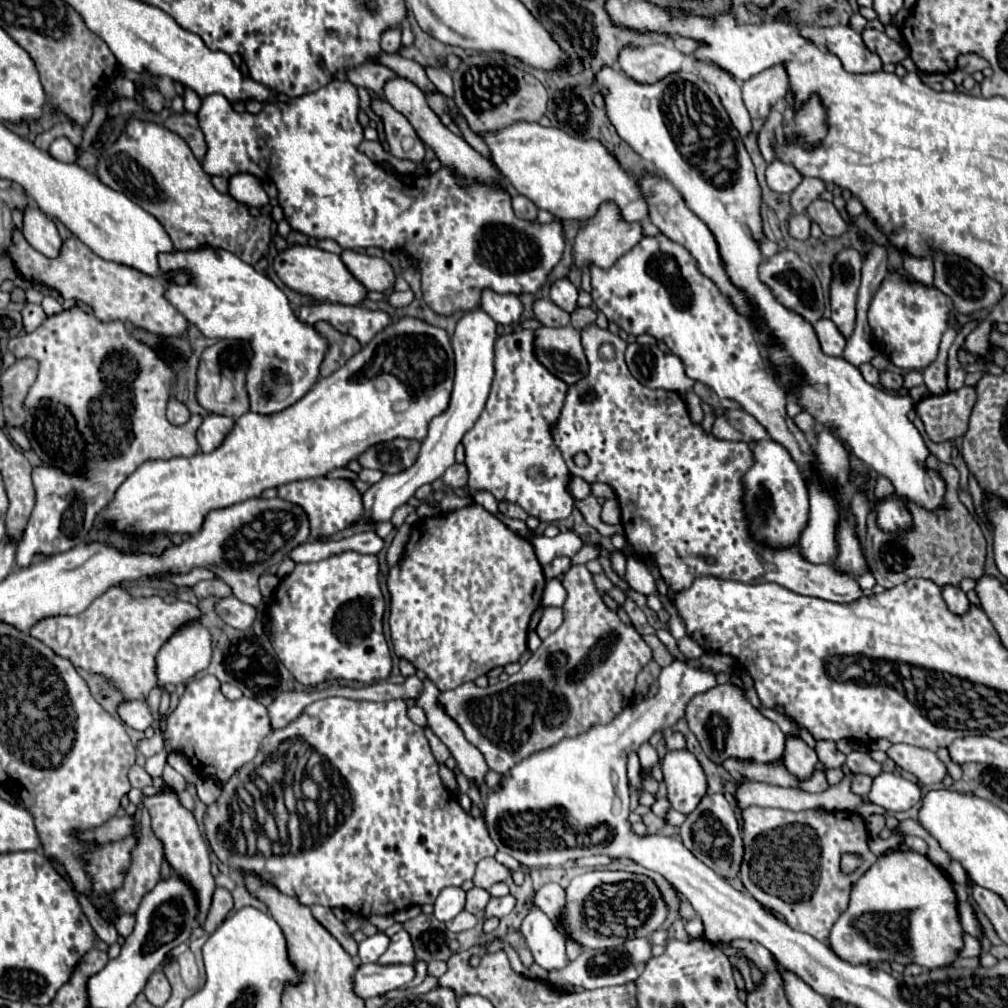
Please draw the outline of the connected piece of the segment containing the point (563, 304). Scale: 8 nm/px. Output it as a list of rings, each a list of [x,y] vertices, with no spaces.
[[[560,279],[556,283],[552,283],[550,287],[550,299],[564,311],[572,313],[578,309],[578,289],[568,281],[568,279]]]

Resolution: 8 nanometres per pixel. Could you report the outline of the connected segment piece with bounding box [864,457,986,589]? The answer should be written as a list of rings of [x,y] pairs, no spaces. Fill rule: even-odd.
[[[936,457],[928,459],[930,467],[940,469],[942,477],[946,479],[948,491],[946,491],[946,511],[928,513],[912,503],[906,503],[914,517],[914,529],[910,533],[890,535],[876,527],[874,515],[868,515],[868,535],[864,541],[864,551],[868,557],[868,567],[872,575],[876,577],[878,585],[884,589],[892,589],[908,579],[930,579],[940,589],[946,585],[960,585],[962,579],[980,579],[984,577],[984,561],[986,561],[986,541],[982,535],[982,529],[974,521],[974,517],[968,513],[968,509],[958,499],[958,481],[960,473],[950,463],[940,463]]]

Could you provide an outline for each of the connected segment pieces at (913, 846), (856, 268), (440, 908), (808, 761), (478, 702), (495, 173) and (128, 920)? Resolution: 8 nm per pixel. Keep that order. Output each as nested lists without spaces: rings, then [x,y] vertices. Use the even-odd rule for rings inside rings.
[[[907,835],[901,839],[901,842],[906,844],[909,849],[914,850],[920,854],[927,855],[928,846],[921,838]]]
[[[844,249],[838,253],[832,267],[834,281],[830,287],[832,321],[840,333],[848,339],[856,323],[856,293],[860,287],[860,253],[856,249]]]
[[[446,887],[434,903],[434,917],[446,923],[464,911],[464,903],[466,903],[466,893],[460,887]]]
[[[788,739],[786,741],[786,753],[784,753],[784,765],[786,769],[798,779],[808,781],[812,773],[816,771],[818,757],[816,751],[810,749],[802,739]]]
[[[574,565],[562,577],[562,585],[568,593],[564,603],[564,623],[542,641],[538,651],[516,675],[510,675],[506,681],[498,681],[496,685],[488,685],[486,689],[480,689],[474,683],[464,683],[452,691],[442,691],[438,697],[438,705],[458,723],[466,739],[480,749],[488,767],[496,773],[506,773],[524,757],[548,749],[566,737],[576,737],[592,725],[610,723],[632,701],[634,679],[652,659],[652,651],[642,641],[640,633],[634,627],[624,625],[620,617],[602,603],[586,565]]]
[[[392,77],[392,81],[386,81],[386,83],[384,83],[384,93],[382,93],[382,97],[384,97],[398,113],[404,113],[404,117],[406,117],[406,119],[410,121],[410,125],[416,129],[416,133],[418,133],[418,137],[424,141],[424,145],[428,145],[428,147],[432,147],[432,149],[436,151],[436,157],[440,159],[440,163],[452,167],[458,175],[464,177],[466,183],[470,183],[470,181],[492,183],[492,181],[500,181],[500,179],[502,179],[500,171],[498,171],[486,157],[482,157],[480,153],[476,153],[460,135],[454,135],[452,131],[448,131],[448,129],[440,123],[438,115],[428,107],[428,103],[426,103],[426,99],[424,99],[424,93],[422,93],[422,89],[420,89],[418,85],[414,85],[412,81],[408,81],[408,79],[404,79],[404,77]]]
[[[120,915],[120,917],[114,921],[114,925],[116,925],[116,929],[118,929],[118,933],[120,933],[122,937],[128,937],[128,935],[132,933],[132,929],[134,929],[134,917],[132,917],[132,915]]]

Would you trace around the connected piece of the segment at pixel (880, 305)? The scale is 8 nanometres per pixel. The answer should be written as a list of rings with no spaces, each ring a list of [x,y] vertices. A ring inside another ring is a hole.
[[[896,273],[882,281],[876,291],[870,309],[868,323],[872,327],[878,349],[896,365],[910,371],[926,369],[938,355],[940,339],[948,327],[952,313],[952,301],[934,287],[910,285],[902,281]]]

